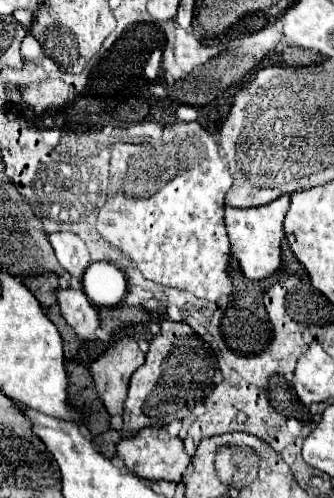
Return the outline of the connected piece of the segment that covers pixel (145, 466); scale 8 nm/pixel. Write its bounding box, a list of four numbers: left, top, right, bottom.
[116,428,190,482]

